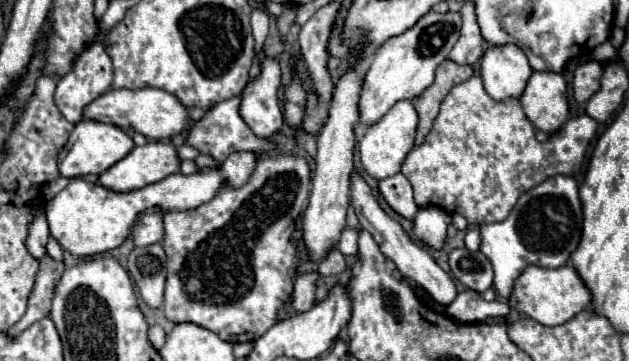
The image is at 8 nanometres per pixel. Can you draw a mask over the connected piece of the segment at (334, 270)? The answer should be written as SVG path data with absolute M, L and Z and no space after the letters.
M333 249L331 257L327 257L327 261L323 261L323 265L319 265L321 275L339 275L345 269L347 269L347 261L337 249Z

